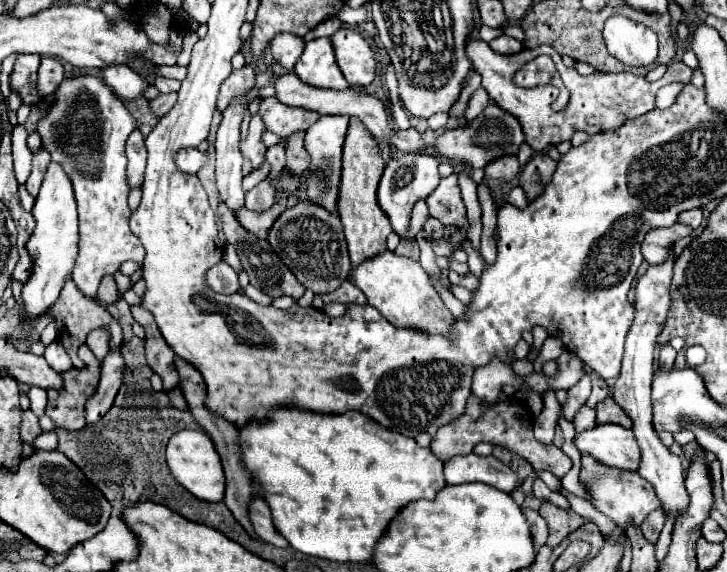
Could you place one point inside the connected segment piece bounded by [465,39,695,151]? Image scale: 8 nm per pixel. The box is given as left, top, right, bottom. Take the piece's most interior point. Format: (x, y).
(601, 102)

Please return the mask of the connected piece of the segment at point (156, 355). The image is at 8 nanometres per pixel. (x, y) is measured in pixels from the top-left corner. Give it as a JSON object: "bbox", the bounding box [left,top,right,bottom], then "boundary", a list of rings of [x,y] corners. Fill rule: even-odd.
{"bbox":[131,307,179,391],"boundary":[[[131,307],[131,313],[133,313],[135,321],[141,323],[143,329],[145,329],[147,363],[163,379],[163,391],[169,391],[169,389],[177,387],[179,379],[177,379],[177,371],[173,367],[175,353],[165,343],[165,339],[161,337],[161,333],[159,333],[159,329],[153,321],[153,315],[149,311],[143,311],[143,307]]]}

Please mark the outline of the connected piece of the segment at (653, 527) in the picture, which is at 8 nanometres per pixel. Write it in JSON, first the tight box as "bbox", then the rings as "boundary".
{"bbox":[641,511,663,543],"boundary":[[[651,511],[647,515],[647,519],[643,521],[641,529],[643,529],[645,539],[651,541],[651,543],[655,543],[657,537],[659,537],[659,533],[661,533],[661,529],[663,529],[663,511]]]}

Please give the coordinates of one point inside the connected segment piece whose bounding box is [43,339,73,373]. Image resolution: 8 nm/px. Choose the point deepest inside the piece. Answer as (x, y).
(54, 353)

